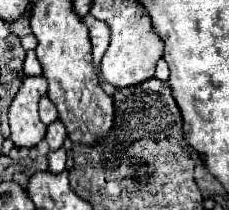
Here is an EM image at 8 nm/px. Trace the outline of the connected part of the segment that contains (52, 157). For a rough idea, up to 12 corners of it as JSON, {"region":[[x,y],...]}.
{"region":[[65,149],[49,151],[49,171],[61,173],[65,169]]}

